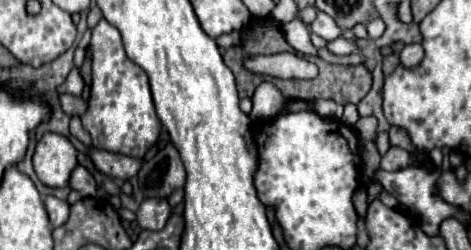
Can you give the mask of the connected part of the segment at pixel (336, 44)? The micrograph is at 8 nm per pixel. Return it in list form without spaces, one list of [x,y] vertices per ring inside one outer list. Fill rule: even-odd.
[[[336,38],[336,40],[332,40],[332,42],[328,42],[328,46],[326,46],[332,54],[338,54],[338,56],[344,56],[344,54],[352,54],[352,52],[356,52],[358,48],[356,48],[356,44],[352,42],[352,40],[344,40],[344,38]]]

